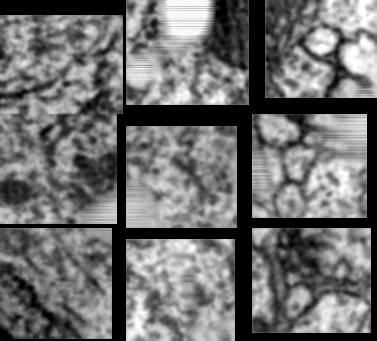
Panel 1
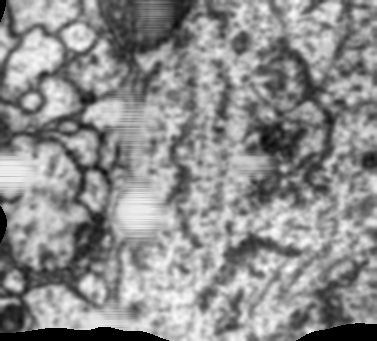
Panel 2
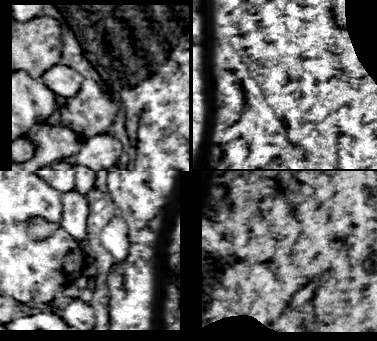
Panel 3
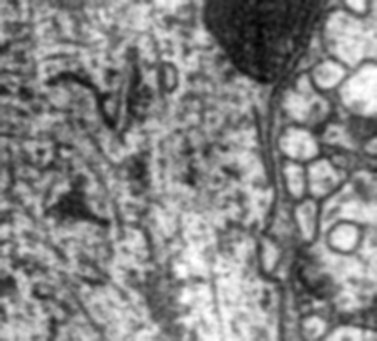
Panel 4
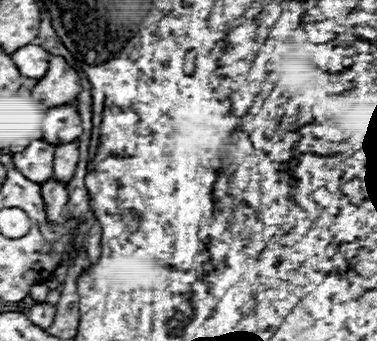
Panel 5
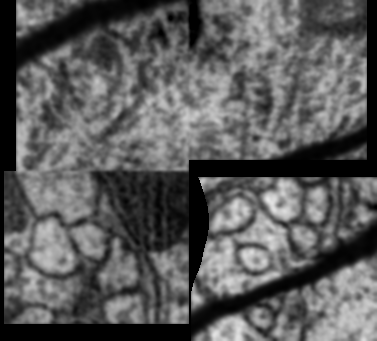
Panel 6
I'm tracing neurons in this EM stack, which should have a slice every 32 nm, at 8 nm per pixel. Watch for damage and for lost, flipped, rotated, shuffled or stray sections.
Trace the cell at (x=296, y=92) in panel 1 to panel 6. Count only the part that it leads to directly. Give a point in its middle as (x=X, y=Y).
(x=124, y=269)

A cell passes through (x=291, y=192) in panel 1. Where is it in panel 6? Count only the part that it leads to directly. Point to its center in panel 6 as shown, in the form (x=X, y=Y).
(x=306, y=237)

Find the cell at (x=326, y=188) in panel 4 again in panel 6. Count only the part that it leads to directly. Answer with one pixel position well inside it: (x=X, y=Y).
(x=285, y=204)

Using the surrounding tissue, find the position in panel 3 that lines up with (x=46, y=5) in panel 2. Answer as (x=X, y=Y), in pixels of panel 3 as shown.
(x=21, y=50)

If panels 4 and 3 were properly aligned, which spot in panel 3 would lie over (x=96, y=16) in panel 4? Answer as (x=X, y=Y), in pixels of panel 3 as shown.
(x=243, y=2)

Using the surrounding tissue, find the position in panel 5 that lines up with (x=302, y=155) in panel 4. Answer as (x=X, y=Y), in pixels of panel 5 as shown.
(x=56, y=141)

